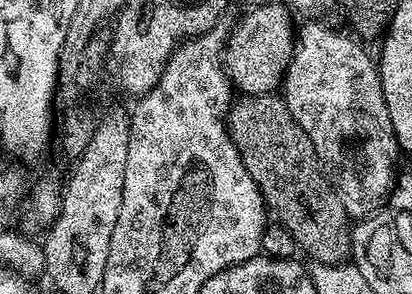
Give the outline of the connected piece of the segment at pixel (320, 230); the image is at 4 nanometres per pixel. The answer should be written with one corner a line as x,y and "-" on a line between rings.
241,96
229,108
226,128
230,139
238,147
238,155
244,160
246,171
252,173
254,183
264,197
264,204
277,222
292,236
301,250
305,249
313,262
322,265
341,264
350,253
350,218
344,212
336,192
326,187
323,173
316,159
316,152
302,127
290,115
283,96

